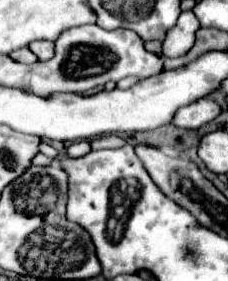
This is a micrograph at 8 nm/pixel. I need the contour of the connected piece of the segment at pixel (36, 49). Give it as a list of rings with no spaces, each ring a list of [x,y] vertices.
[[[32,42],[28,48],[38,56],[38,60],[50,60],[54,56],[54,42]]]

